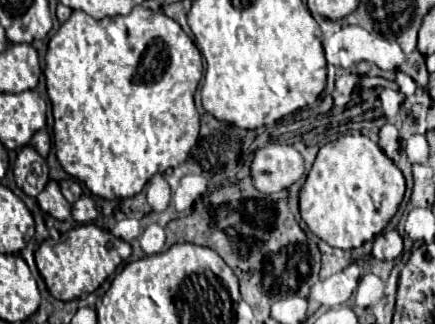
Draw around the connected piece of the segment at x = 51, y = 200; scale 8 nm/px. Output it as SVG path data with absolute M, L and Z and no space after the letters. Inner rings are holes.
M51 180L45 190L37 196L37 202L41 206L43 212L51 214L57 220L67 220L71 216L71 204L63 198L59 184L55 180Z

